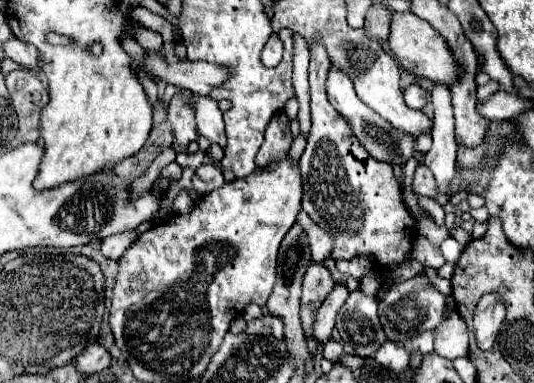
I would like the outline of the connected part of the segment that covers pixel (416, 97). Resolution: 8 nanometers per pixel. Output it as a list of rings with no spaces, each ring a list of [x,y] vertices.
[[[409,86],[405,90],[405,104],[413,110],[423,110],[423,106],[427,104],[427,96],[425,96],[425,90],[421,86]]]

